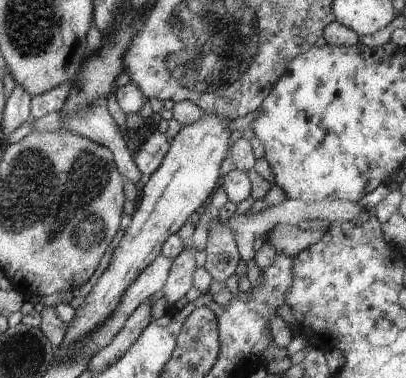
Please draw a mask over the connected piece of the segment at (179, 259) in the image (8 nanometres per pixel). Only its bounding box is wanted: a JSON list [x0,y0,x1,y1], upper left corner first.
[162,246,196,308]

